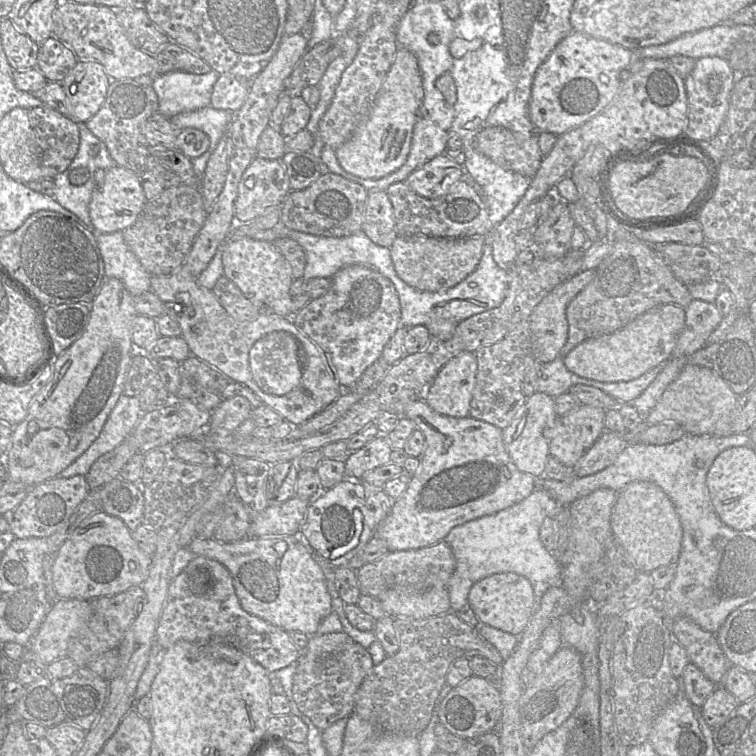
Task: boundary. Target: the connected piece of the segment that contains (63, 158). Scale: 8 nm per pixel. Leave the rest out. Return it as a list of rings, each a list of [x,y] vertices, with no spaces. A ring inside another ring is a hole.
[[[46,105],[30,109],[29,119],[37,135],[44,177],[54,179],[69,167],[78,152],[78,123]]]

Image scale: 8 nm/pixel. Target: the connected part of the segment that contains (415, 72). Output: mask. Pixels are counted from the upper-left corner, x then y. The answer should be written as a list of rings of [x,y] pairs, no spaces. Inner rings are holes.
[[[399,47],[373,105],[353,135],[337,147],[336,157],[348,173],[363,179],[379,179],[396,171],[406,161],[424,90],[416,56]]]

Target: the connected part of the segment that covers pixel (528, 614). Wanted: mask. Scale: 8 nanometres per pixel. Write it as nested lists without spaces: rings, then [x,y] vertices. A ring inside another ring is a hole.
[[[513,572],[493,574],[476,582],[470,589],[468,604],[482,624],[520,636],[536,610],[530,581]]]

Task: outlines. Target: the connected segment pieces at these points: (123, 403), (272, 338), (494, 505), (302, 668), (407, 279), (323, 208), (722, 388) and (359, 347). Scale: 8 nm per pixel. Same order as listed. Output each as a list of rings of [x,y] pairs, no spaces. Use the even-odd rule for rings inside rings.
[[[122,394],[98,438],[57,477],[71,478],[77,475],[86,477],[100,457],[115,450],[132,434],[142,416],[138,397]]]
[[[274,332],[259,340],[249,355],[250,371],[258,387],[268,395],[284,396],[300,382],[303,366],[298,359],[298,341],[288,332]]]
[[[418,400],[409,404],[405,410],[404,417],[413,421],[416,425],[416,428],[424,434],[425,445],[424,450],[420,456],[420,465],[415,474],[410,477],[408,488],[402,494],[402,496],[393,501],[393,506],[390,514],[378,525],[373,536],[384,540],[390,552],[416,550],[432,546],[440,541],[443,541],[453,528],[468,521],[495,514],[501,510],[509,508],[527,498],[537,488],[538,479],[530,474],[520,471],[513,463],[503,441],[503,430],[498,428],[497,426],[469,416],[465,418],[456,418],[441,415],[432,410],[430,406],[423,400]]]
[[[356,642],[346,643],[321,656],[299,657],[292,693],[298,709],[321,731],[354,712],[354,696],[374,664],[367,649]]]
[[[398,235],[390,252],[395,271],[405,283],[418,290],[436,292],[455,286],[474,271],[481,259],[484,242],[484,235],[460,238]]]
[[[332,172],[303,190],[291,191],[282,203],[281,223],[289,229],[326,237],[344,237],[361,230],[368,191]]]
[[[686,364],[647,415],[646,424],[675,422],[688,434],[730,436],[728,435],[729,412],[734,407],[737,396],[724,380],[711,369]]]
[[[348,265],[333,277],[329,290],[292,317],[296,327],[322,349],[334,373],[336,383],[344,391],[353,388],[357,380],[382,355],[383,349],[396,330],[401,326],[401,309],[397,291],[390,279],[364,265]]]

